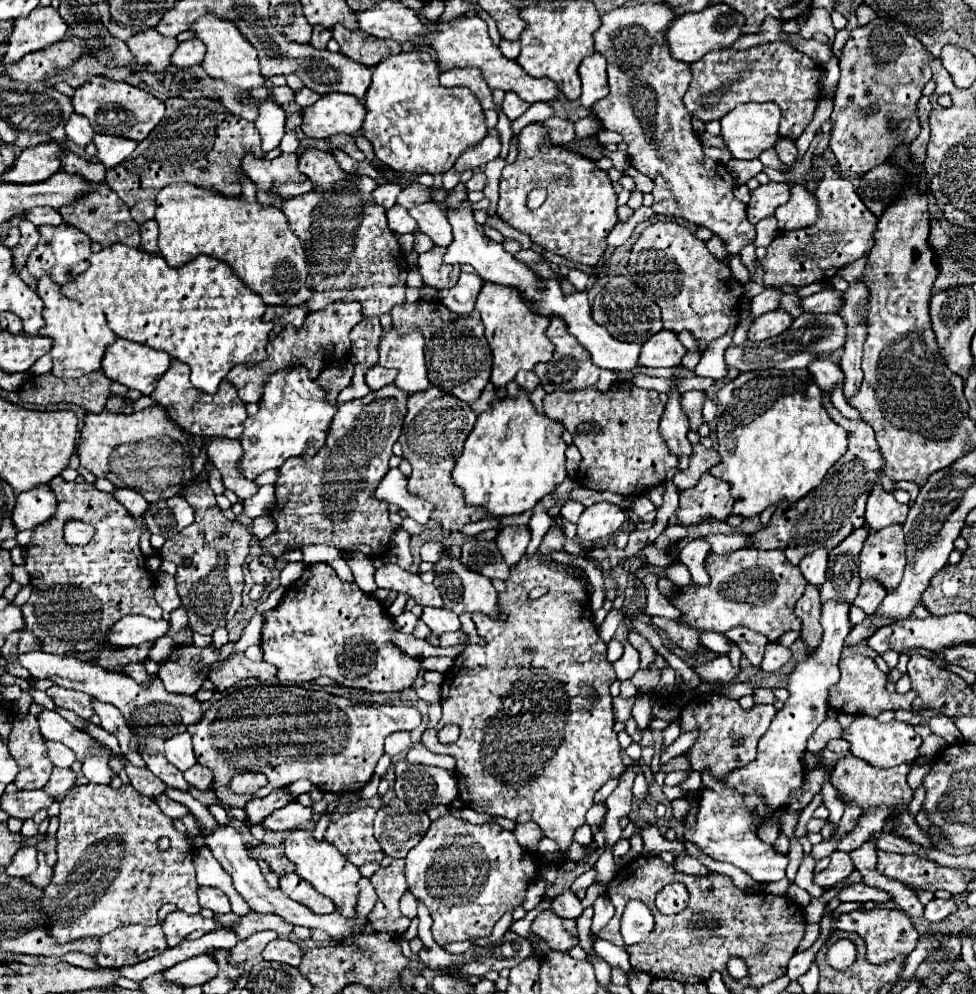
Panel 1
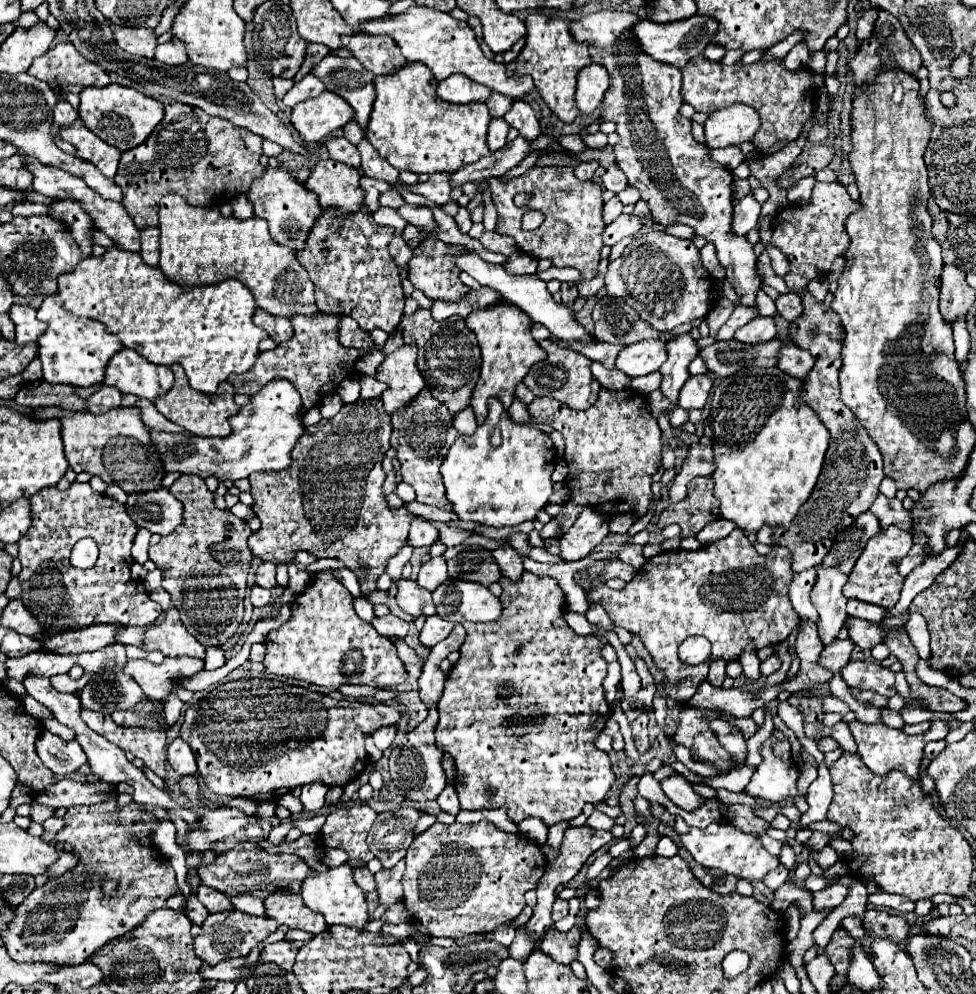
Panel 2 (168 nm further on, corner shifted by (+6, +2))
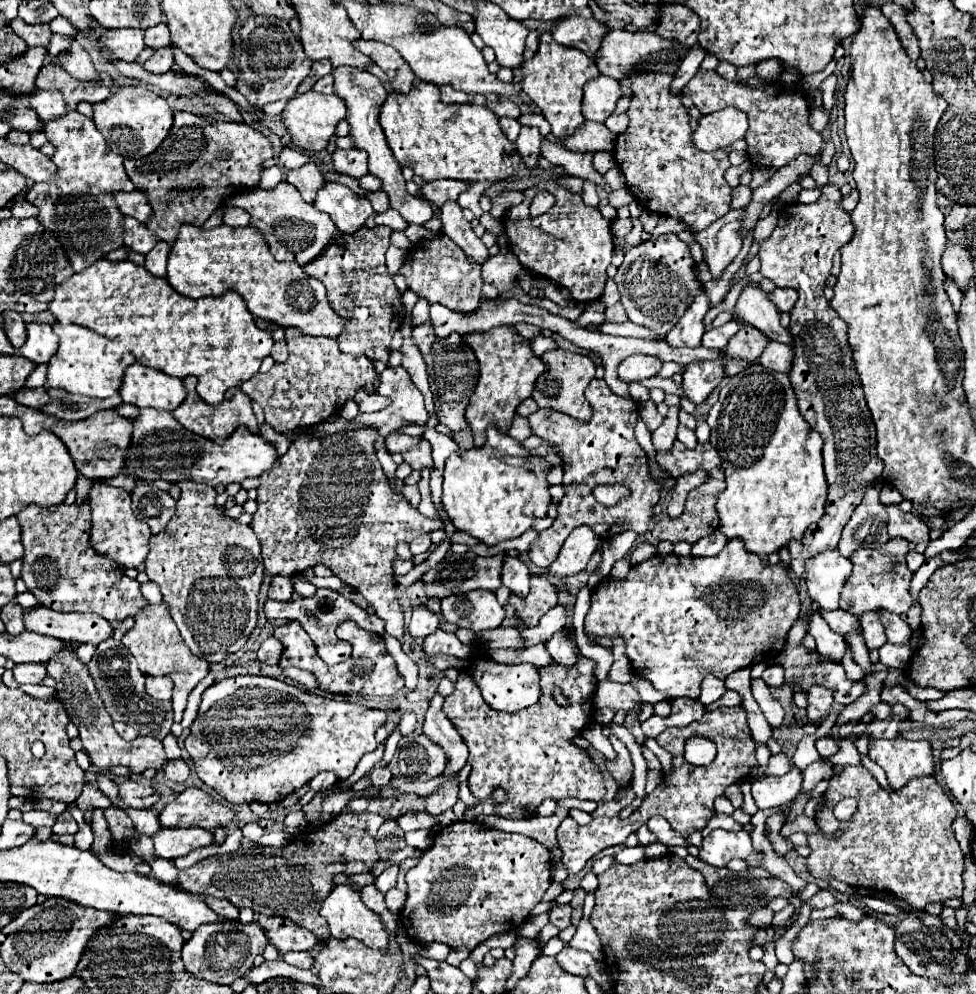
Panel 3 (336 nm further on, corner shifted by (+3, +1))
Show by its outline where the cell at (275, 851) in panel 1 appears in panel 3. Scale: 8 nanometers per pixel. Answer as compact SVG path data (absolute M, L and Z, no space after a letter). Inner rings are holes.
M341 812L333 822L321 828L306 828L303 835L293 838L289 850L295 854L276 857L277 850L273 850L273 856L265 857L261 855L263 848L255 846L231 854L209 856L187 870L181 870L179 886L191 894L211 894L215 898L231 900L237 908L251 908L257 914L291 918L295 924L315 932L319 936L319 944L323 944L329 938L329 928L327 922L319 916L319 902L331 892L333 876L337 872L371 872L373 864L379 860L375 834L383 822L385 818L379 814ZM341 856L347 858L345 866L339 862Z

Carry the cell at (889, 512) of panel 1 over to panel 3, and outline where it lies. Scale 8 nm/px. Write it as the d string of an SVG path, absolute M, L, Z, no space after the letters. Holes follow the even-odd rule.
M887 504L885 508L889 514L889 522L887 522L889 538L901 536L913 544L929 540L929 526L919 516L915 516L913 512L909 514L901 512L897 504Z

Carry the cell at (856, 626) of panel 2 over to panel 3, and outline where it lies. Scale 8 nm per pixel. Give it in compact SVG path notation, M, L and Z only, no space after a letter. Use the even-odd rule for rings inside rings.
M821 610L821 614L823 614L825 622L831 626L831 630L835 630L835 632L841 634L841 636L861 632L861 630L859 630L859 626L861 626L859 618L855 618L853 614L845 612L845 610L831 610L831 612Z

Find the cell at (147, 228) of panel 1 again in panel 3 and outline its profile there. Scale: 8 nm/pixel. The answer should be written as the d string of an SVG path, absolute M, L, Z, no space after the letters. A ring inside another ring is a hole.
M157 242L155 248L145 256L145 268L155 274L155 276L165 276L165 266L167 266L167 254L169 254L169 244L167 242Z

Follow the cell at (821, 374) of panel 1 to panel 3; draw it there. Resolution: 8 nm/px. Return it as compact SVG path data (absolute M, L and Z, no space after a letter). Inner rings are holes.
M769 342L759 362L765 368L771 368L775 372L789 372L793 364L793 346L783 344L783 342Z

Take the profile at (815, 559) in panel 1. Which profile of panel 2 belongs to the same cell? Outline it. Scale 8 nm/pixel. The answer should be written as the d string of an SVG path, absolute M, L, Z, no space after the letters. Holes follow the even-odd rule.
M806 569L794 575L790 583L790 601L800 615L800 621L812 621L818 623L818 613L816 607L810 601L810 591L812 591L812 581L816 581L816 569Z

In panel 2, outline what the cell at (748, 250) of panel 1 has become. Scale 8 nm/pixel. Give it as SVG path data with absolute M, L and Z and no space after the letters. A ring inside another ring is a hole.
M758 291L758 309L760 309L760 315L764 315L764 317L774 317L776 315L774 301L764 291Z

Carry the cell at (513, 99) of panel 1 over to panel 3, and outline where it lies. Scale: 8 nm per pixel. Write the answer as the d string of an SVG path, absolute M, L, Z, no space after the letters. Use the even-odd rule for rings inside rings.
M521 126L519 138L517 138L517 150L519 150L519 154L523 156L523 162L529 168L537 166L541 140L543 140L543 136L539 134L539 128L535 128L535 126Z

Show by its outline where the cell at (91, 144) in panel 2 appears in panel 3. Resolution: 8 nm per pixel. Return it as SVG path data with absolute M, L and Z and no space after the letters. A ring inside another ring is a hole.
M71 110L67 116L47 122L45 134L57 148L53 154L57 176L35 184L25 198L33 200L39 208L39 222L59 238L73 270L81 272L107 252L123 246L123 214L109 200L109 194L117 190L135 190L135 186L125 174L125 158L107 148L91 118Z

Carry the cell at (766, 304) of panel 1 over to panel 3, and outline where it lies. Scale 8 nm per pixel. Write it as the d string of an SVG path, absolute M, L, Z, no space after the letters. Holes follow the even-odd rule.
M729 320L727 324L723 324L719 328L711 328L709 332L703 334L703 342L701 344L709 346L709 348L725 348L727 342L729 342L729 338L733 334L737 334L741 330L741 326L743 324L739 320Z

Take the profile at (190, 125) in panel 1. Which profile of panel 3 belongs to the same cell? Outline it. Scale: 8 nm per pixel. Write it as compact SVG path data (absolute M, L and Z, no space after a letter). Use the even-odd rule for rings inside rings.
M177 110L163 144L149 156L125 160L125 170L135 188L145 192L145 198L153 208L145 226L167 244L173 244L183 222L203 226L215 208L241 192L257 188L263 162L269 158L273 158L269 138L249 124L221 122L217 118L207 122L203 116ZM193 182L199 186L193 188Z

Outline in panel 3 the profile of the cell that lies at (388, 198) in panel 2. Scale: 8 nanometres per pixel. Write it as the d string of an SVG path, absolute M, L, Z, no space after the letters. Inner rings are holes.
M383 190L369 192L367 198L369 198L369 202L373 204L373 208L375 208L377 214L379 214L379 212L385 212L385 210L389 208L389 198L387 198L387 194L383 194Z

